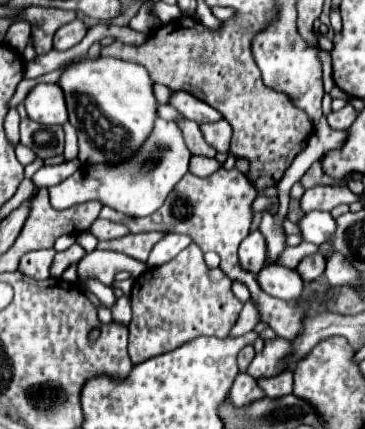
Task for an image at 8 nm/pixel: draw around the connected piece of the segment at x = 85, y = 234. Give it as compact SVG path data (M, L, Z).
M82 231L80 235L76 235L76 243L80 243L88 253L92 253L94 247L98 245L98 239L90 231Z

